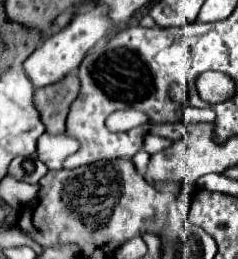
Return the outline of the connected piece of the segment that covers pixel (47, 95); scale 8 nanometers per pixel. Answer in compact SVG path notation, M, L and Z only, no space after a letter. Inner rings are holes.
M75 72L67 74L61 82L35 90L35 108L43 118L45 132L61 134L65 130L65 120L71 102L79 94L79 78Z

